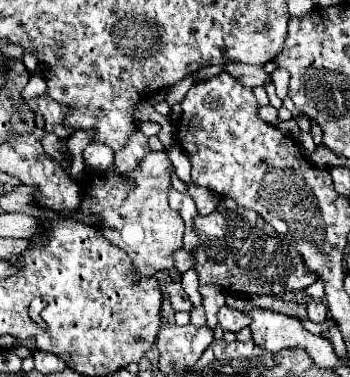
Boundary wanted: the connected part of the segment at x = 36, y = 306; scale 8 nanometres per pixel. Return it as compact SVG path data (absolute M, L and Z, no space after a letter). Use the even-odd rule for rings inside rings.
M39 297L34 298L29 306L29 315L31 319L33 319L37 325L41 325L41 327L45 327L45 323L43 323L43 319L41 319L43 307L45 307L45 301Z

